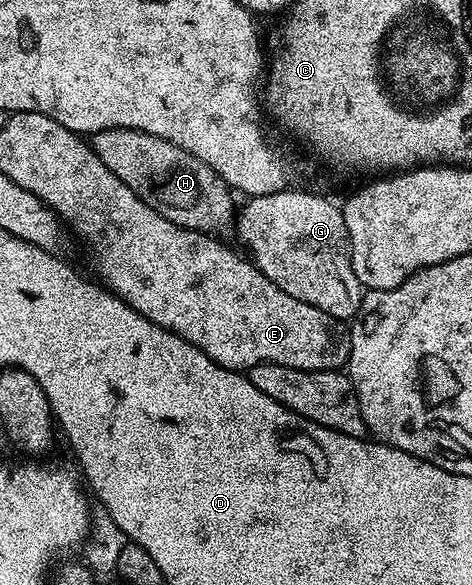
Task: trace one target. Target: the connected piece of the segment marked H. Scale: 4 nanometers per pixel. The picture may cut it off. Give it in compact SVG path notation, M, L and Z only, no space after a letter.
M104 129L100 133L91 134L90 144L98 159L102 159L102 163L106 163L106 167L110 167L110 171L114 171L114 175L118 175L118 179L122 179L122 183L126 183L126 187L130 187L130 191L134 191L134 195L142 199L142 203L154 207L154 211L170 219L170 223L178 223L178 227L186 227L209 235L220 235L223 229L233 228L233 190L229 189L209 165L202 163L202 159L187 153L182 147L161 137L140 133L137 129Z

